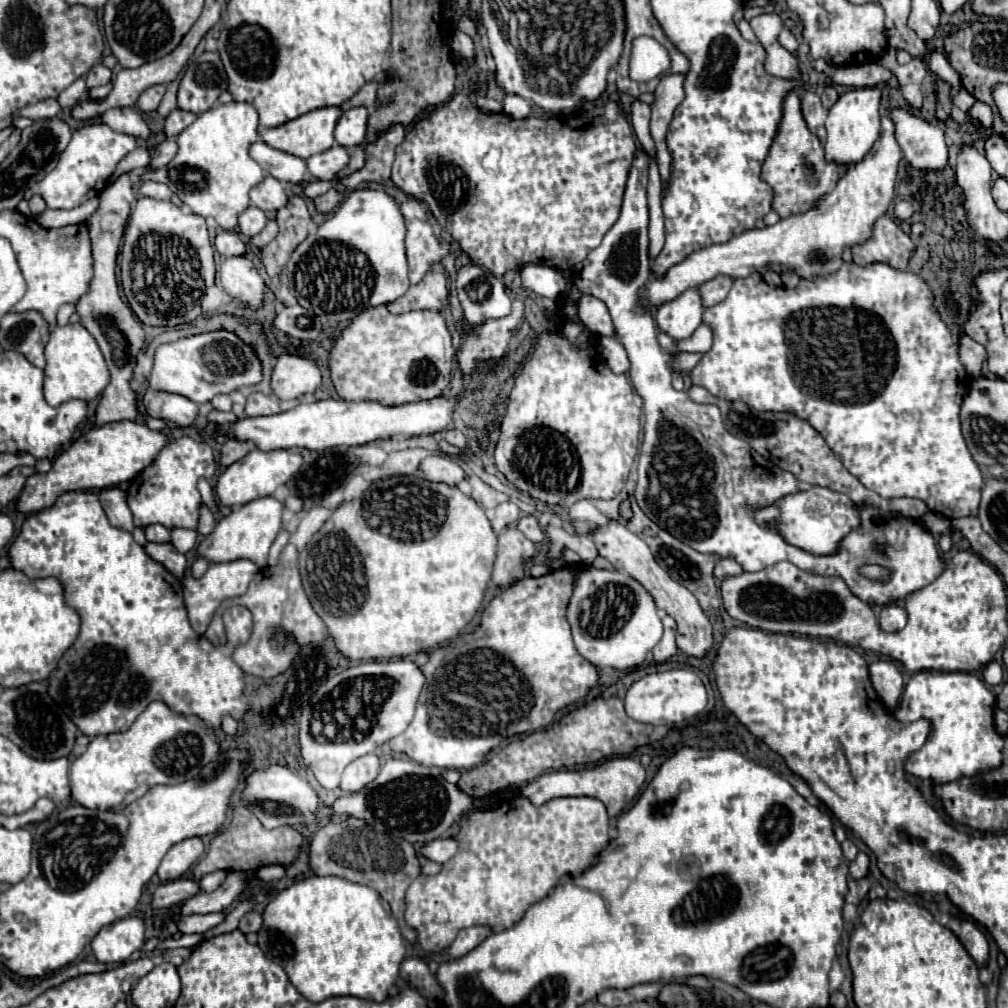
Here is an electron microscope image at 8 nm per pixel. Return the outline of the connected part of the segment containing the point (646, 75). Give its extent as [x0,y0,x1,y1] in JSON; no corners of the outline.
[629,37,669,79]

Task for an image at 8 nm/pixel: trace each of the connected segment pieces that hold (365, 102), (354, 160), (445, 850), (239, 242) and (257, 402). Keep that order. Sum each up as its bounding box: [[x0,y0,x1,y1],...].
[[341,81,379,111],[339,145,365,177],[419,837,457,863],[215,231,247,257],[245,393,279,417]]

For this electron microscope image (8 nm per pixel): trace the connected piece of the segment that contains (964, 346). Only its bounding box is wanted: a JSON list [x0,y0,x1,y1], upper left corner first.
[957,335,987,377]

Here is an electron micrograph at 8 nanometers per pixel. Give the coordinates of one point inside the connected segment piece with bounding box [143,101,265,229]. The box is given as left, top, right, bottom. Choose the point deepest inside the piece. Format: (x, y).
(217, 144)

